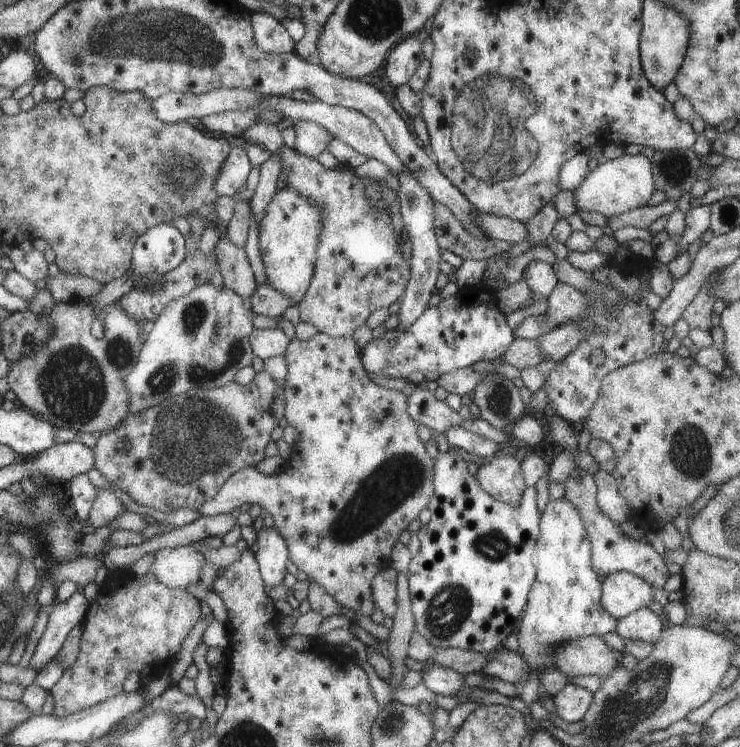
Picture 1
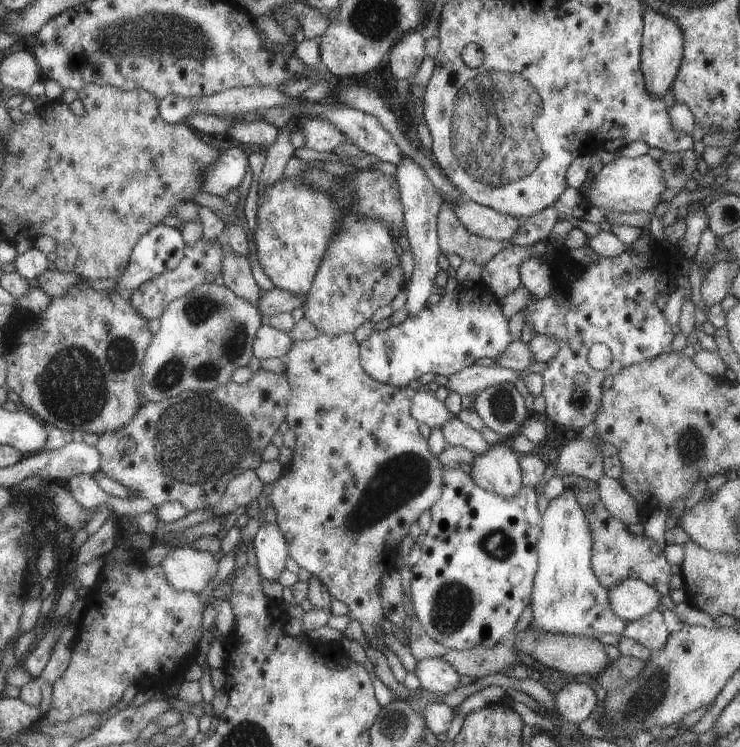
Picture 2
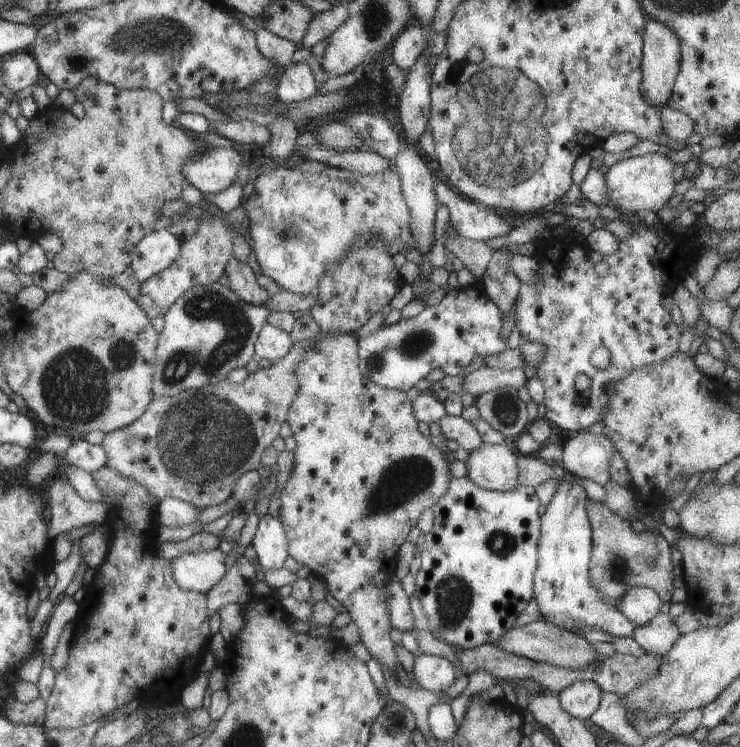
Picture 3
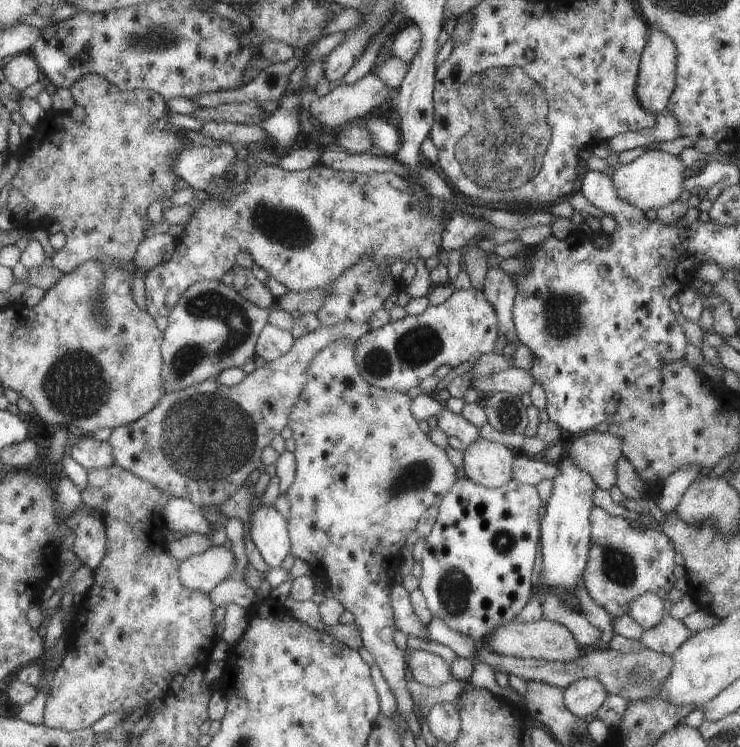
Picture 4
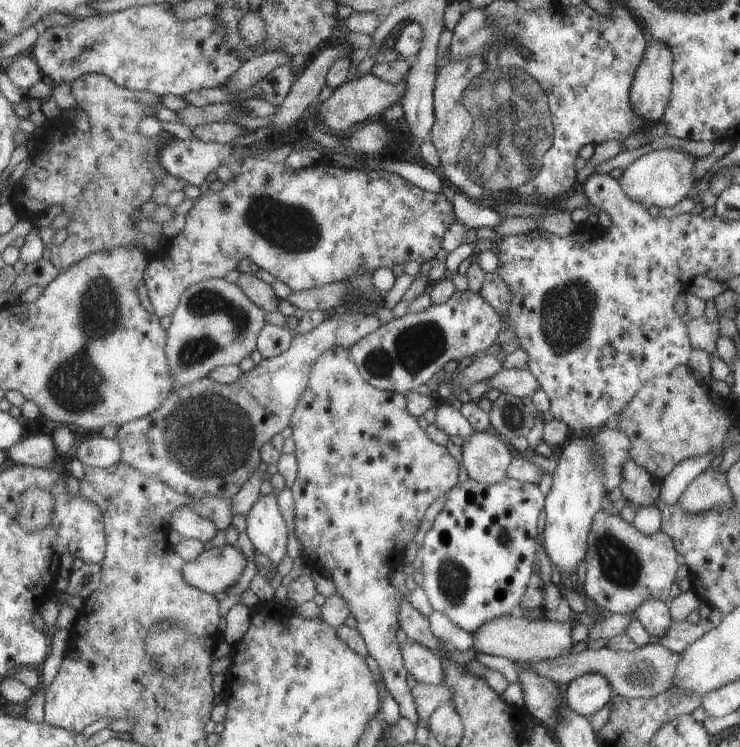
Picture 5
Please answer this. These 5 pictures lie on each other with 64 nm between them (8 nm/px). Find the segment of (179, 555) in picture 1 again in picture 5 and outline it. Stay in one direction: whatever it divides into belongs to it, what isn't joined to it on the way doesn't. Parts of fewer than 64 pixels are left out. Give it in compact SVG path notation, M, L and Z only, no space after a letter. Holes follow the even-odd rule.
M221 545L202 551L182 570L185 582L209 594L221 594L239 577L247 560L236 545Z

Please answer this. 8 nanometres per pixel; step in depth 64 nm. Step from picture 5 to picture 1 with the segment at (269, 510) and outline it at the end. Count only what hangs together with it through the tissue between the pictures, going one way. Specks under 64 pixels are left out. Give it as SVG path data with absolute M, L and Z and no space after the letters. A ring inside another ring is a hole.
M274 527L260 528L256 533L257 550L254 557L265 586L274 587L281 583L287 562L288 547L284 538Z

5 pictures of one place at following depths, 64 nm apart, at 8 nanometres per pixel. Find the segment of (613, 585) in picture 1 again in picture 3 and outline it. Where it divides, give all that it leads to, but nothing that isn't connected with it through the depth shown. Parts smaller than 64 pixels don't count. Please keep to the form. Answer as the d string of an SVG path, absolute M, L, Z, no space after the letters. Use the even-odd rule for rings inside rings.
M632 587L616 608L636 626L641 626L660 612L661 604L657 593L649 587Z

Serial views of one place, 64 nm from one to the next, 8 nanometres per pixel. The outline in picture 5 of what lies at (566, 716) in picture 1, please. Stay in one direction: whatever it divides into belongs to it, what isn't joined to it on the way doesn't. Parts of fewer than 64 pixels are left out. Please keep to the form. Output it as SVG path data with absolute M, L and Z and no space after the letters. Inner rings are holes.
M590 672L570 680L563 696L574 713L590 718L594 712L608 704L611 691L608 680L602 674Z

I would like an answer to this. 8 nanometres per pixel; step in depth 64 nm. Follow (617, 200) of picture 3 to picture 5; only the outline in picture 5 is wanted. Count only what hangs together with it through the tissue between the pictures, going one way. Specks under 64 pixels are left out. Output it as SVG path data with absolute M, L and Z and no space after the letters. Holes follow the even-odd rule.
M671 147L654 149L647 154L636 158L618 179L625 194L634 201L641 203L645 208L657 206L658 208L671 208L682 200L691 188L703 187L702 179L696 180L691 175L691 170L697 158L680 149Z

